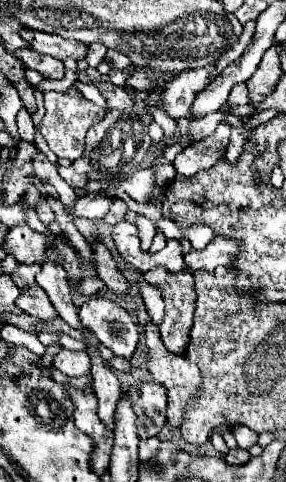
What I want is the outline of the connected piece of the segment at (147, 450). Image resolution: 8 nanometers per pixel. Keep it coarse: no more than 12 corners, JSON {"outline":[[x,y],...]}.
{"outline":[[157,436],[141,440],[138,446],[140,460],[147,461],[158,452]]}

